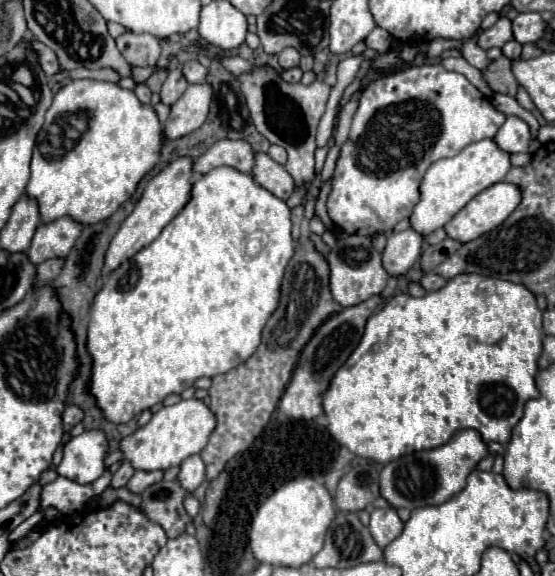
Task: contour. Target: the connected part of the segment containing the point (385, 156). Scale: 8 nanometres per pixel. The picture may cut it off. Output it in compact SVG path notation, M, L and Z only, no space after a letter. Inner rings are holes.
M410 65L382 75L366 87L354 113L348 141L340 149L328 197L330 219L346 233L368 237L390 233L398 221L412 215L412 207L420 199L420 181L434 161L456 155L468 143L494 137L504 121L506 115L500 113L464 75L446 71L442 65Z

